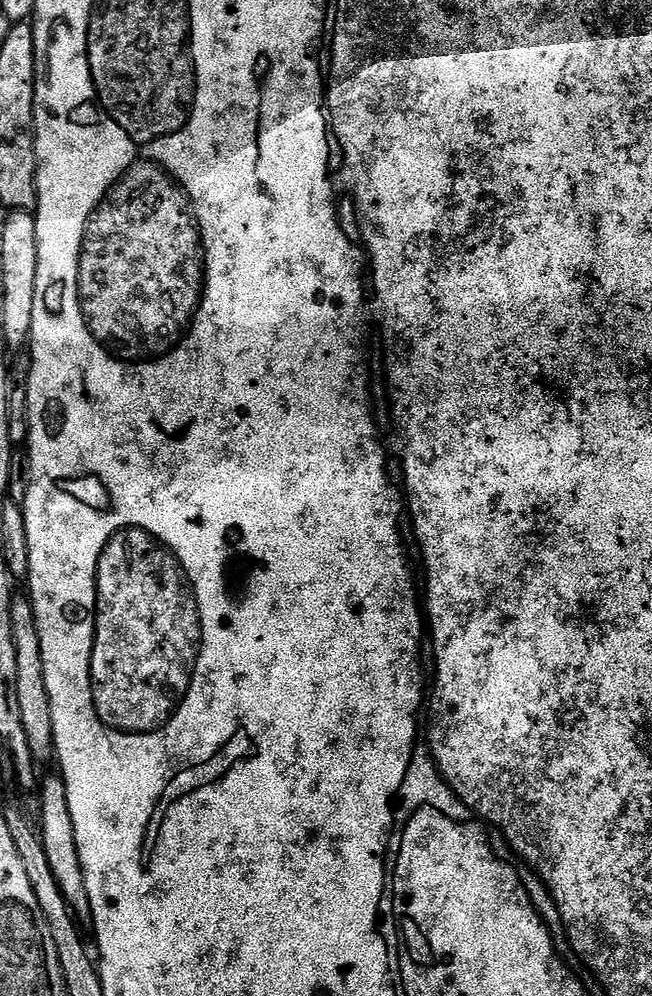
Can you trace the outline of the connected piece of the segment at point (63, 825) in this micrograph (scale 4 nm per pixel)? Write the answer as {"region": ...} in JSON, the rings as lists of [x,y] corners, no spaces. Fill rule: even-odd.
{"region":[[[44,776],[38,793],[40,800],[40,824],[38,831],[40,841],[50,862],[50,871],[54,874],[54,882],[58,882],[58,890],[62,890],[62,898],[66,898],[68,907],[77,921],[84,922],[92,915],[90,898],[86,894],[86,878],[82,874],[82,862],[78,858],[78,842],[74,838],[74,818],[70,818],[68,795],[64,785],[64,777]]]}

